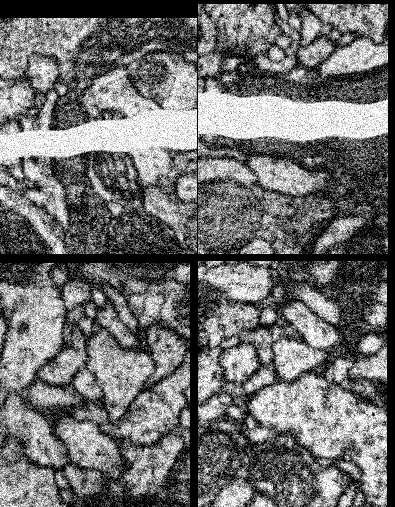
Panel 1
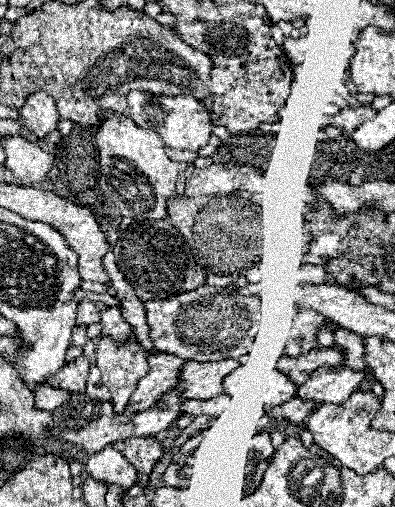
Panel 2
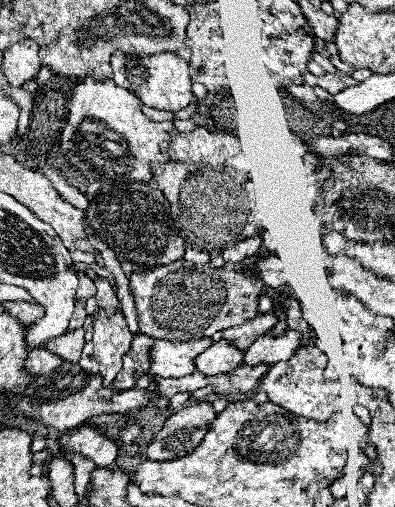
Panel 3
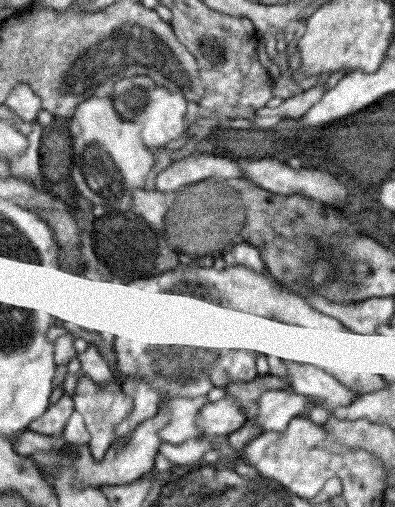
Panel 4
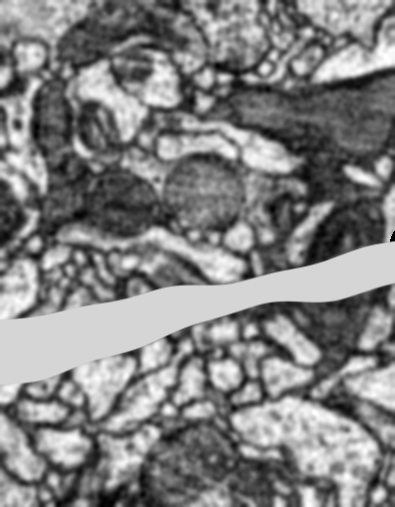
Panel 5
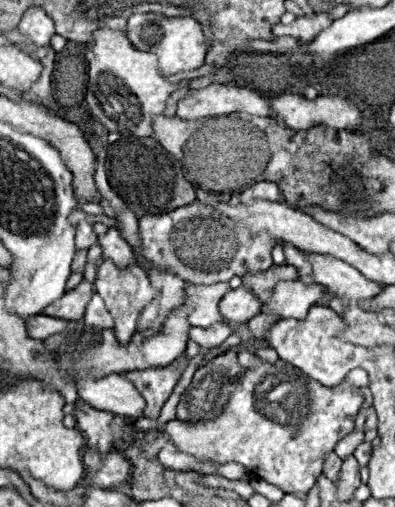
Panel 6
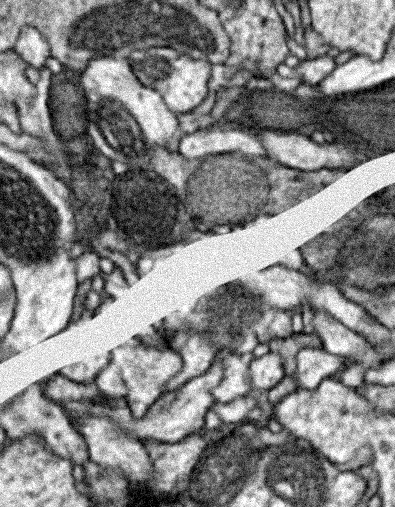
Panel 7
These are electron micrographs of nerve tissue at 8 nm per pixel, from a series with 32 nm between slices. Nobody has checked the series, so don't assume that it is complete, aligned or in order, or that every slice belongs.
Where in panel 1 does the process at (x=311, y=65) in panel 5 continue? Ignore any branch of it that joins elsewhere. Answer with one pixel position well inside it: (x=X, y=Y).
(x=311, y=56)

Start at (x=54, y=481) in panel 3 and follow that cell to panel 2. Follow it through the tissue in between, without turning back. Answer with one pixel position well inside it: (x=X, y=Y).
(x=95, y=495)

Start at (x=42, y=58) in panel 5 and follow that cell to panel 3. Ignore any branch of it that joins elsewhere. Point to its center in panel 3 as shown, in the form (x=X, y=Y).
(x=21, y=62)

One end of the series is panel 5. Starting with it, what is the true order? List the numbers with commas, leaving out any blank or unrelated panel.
5, 1, 7, 4, 6, 2, 3

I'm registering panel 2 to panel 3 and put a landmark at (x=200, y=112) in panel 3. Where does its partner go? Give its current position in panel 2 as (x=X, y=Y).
(x=217, y=151)

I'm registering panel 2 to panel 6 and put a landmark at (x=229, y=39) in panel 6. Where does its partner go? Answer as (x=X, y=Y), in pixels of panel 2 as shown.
(x=234, y=120)

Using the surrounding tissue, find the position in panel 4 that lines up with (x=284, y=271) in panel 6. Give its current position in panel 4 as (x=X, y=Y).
(x=268, y=382)

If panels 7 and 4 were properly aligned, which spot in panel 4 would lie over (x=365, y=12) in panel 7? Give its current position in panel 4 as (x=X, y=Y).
(x=361, y=21)

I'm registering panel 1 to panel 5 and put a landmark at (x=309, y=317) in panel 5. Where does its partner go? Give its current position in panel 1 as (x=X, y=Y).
(x=322, y=299)

